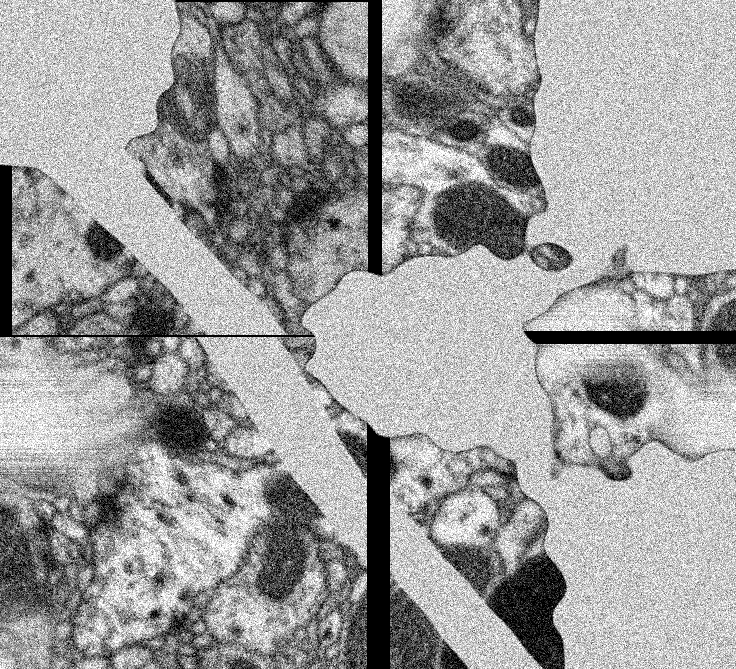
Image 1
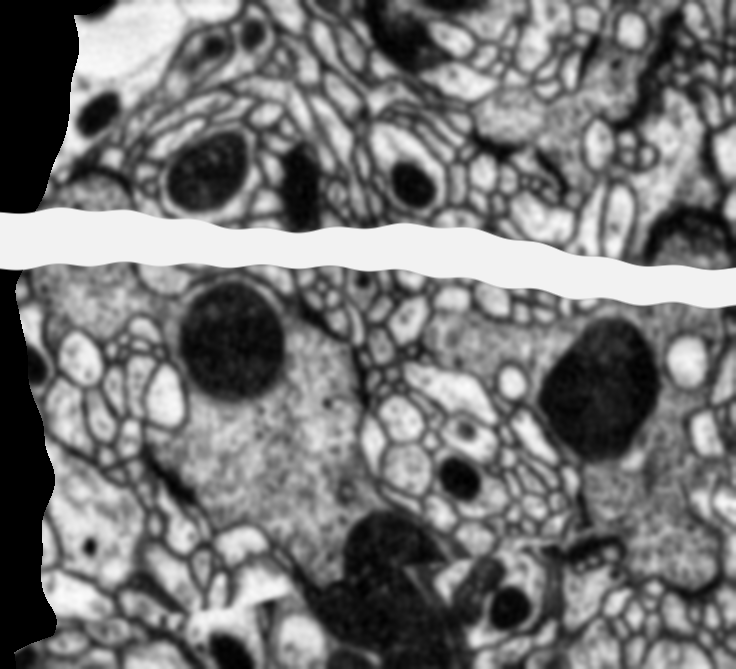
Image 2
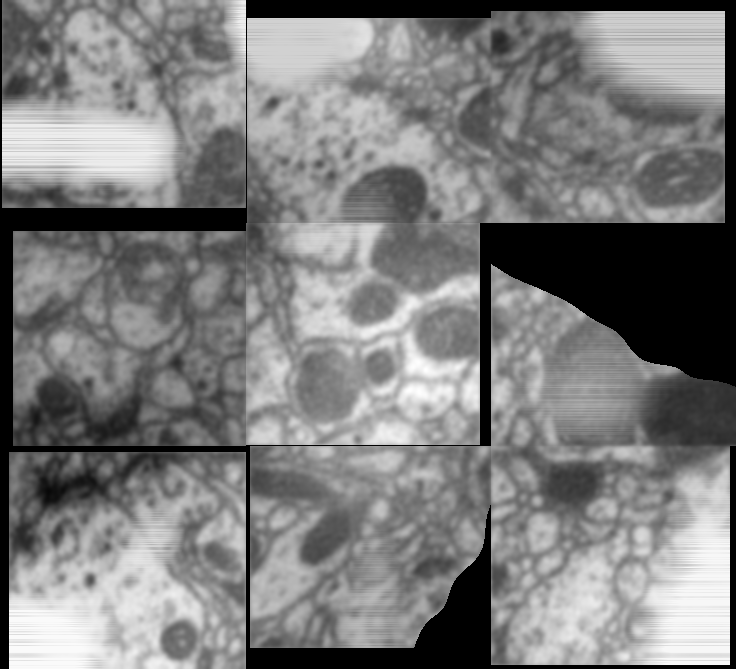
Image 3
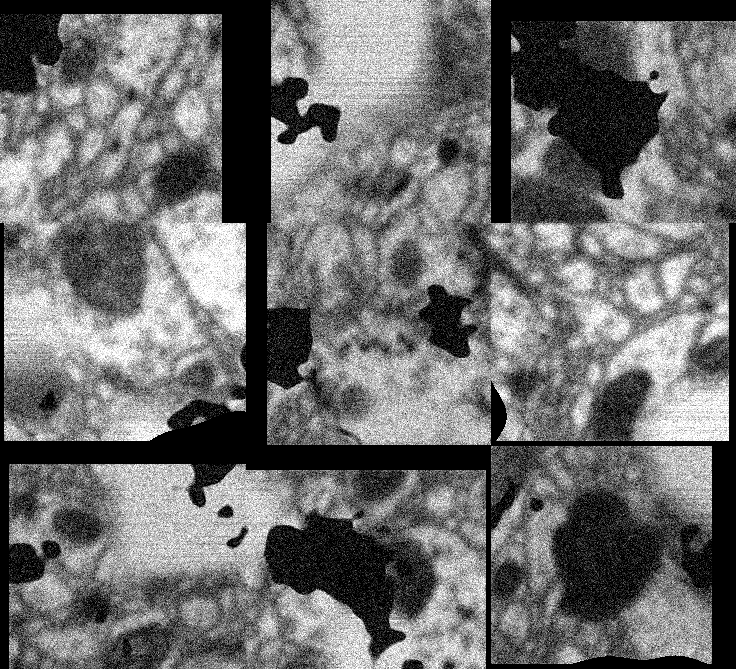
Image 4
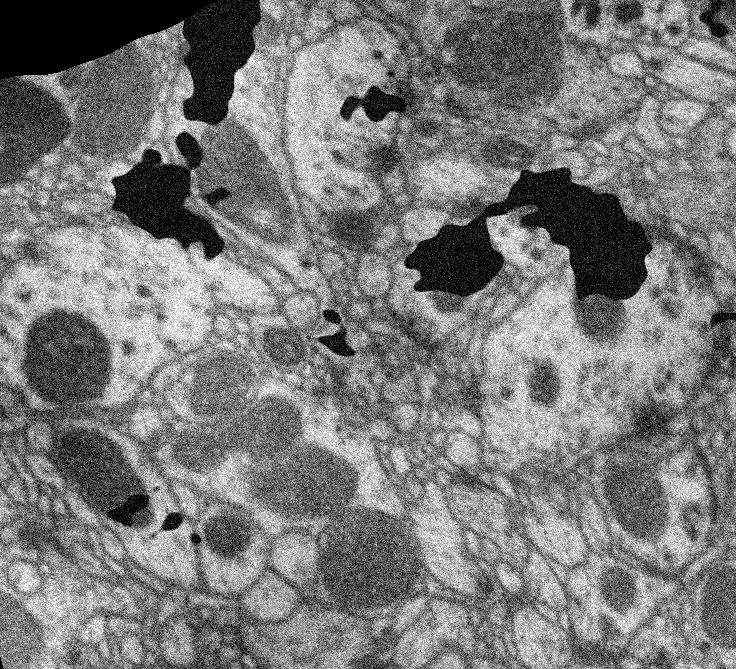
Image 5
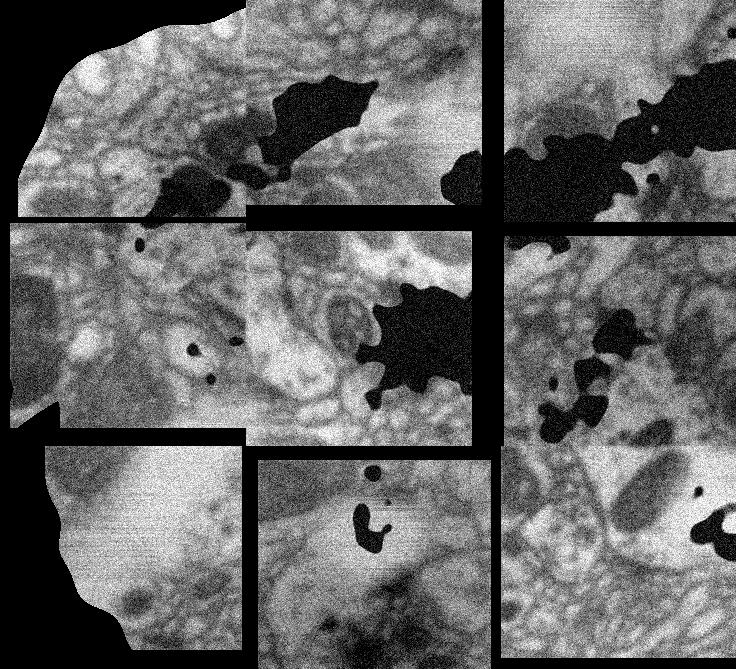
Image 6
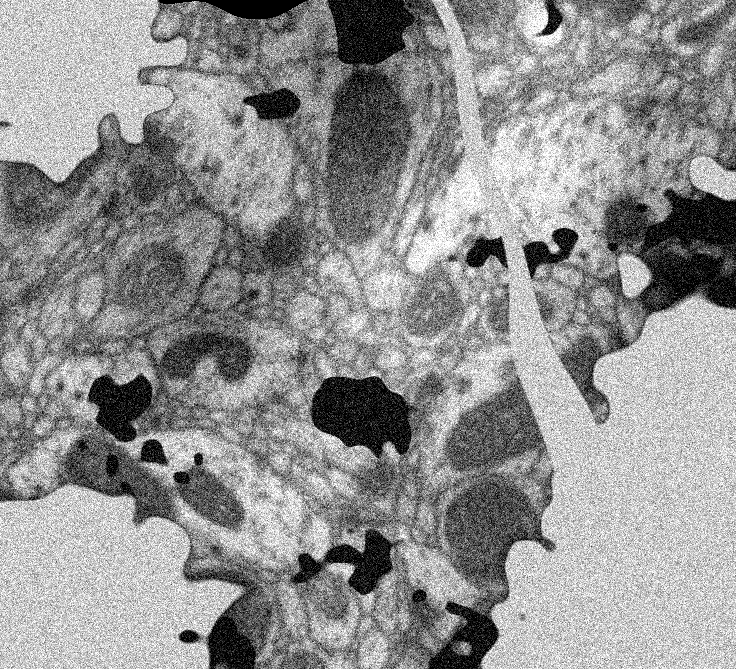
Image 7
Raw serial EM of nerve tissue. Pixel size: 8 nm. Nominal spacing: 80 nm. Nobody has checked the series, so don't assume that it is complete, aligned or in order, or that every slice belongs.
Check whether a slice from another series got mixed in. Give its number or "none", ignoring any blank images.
2

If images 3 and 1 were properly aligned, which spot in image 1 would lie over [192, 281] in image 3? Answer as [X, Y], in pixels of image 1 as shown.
[222, 122]

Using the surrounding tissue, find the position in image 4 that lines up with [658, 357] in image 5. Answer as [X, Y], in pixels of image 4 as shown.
[476, 373]

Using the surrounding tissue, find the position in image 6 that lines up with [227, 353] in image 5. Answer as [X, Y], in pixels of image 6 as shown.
[306, 262]

